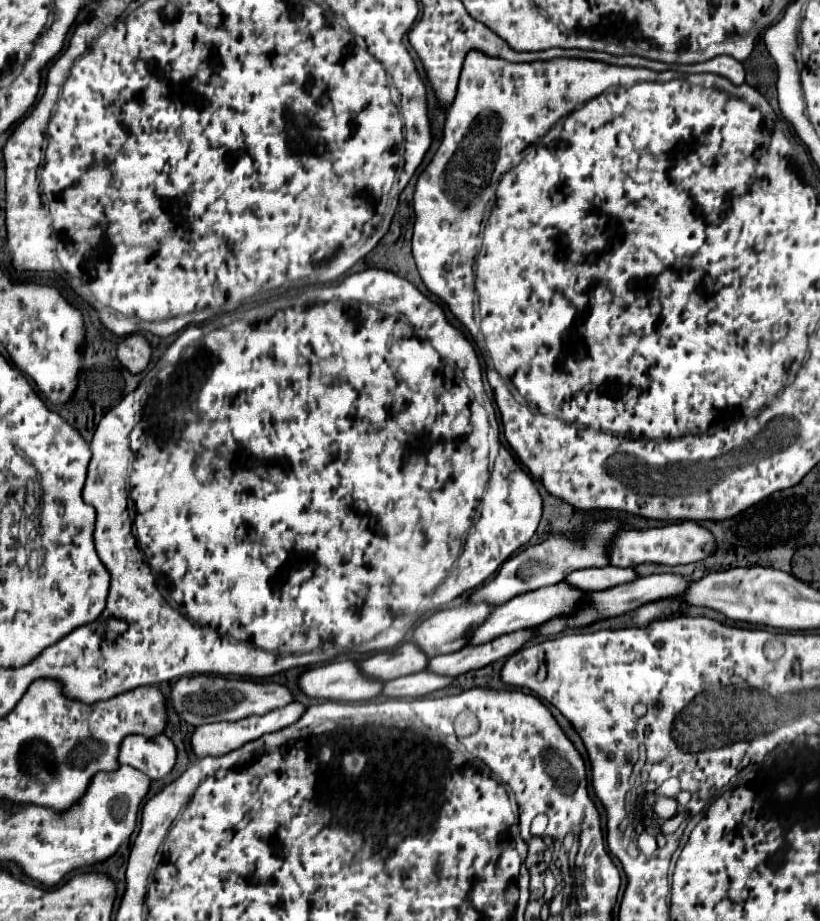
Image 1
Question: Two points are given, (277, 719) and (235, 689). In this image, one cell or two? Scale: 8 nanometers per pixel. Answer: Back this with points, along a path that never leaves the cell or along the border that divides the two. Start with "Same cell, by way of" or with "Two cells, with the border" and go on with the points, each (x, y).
Two cells, with the border (194, 728), (204, 724), (220, 723), (223, 721), (237, 722), (238, 720), (248, 718), (248, 716), (261, 716), (272, 710), (283, 708), (293, 701)

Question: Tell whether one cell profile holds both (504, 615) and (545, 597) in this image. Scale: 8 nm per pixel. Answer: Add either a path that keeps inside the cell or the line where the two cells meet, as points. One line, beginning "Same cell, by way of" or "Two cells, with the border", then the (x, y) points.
Same cell, by way of (525, 611)

